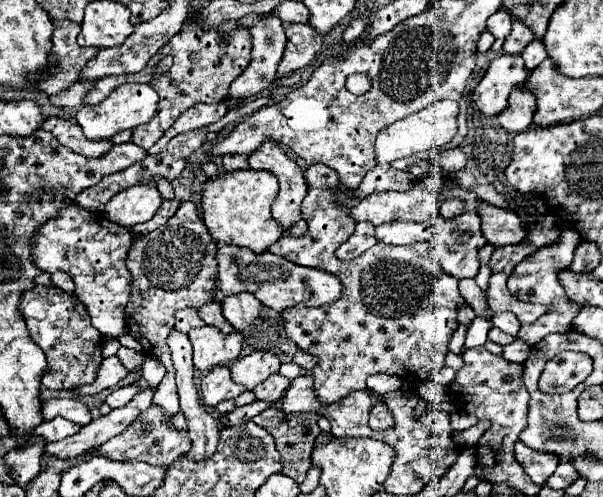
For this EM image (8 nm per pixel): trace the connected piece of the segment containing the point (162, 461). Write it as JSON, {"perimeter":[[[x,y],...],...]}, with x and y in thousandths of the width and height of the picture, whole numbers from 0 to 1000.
{"perimeter":[[[252,815],[245,827],[239,827],[209,867],[202,867],[199,875],[186,879],[182,887],[176,887],[166,903],[163,903],[163,915],[176,915],[182,924],[192,924],[192,928],[242,928],[249,936],[282,936],[292,920],[299,920],[302,911],[312,911],[315,907],[315,879],[308,867],[292,867],[279,855],[269,855],[275,851],[275,843],[269,847],[269,823]]]}

